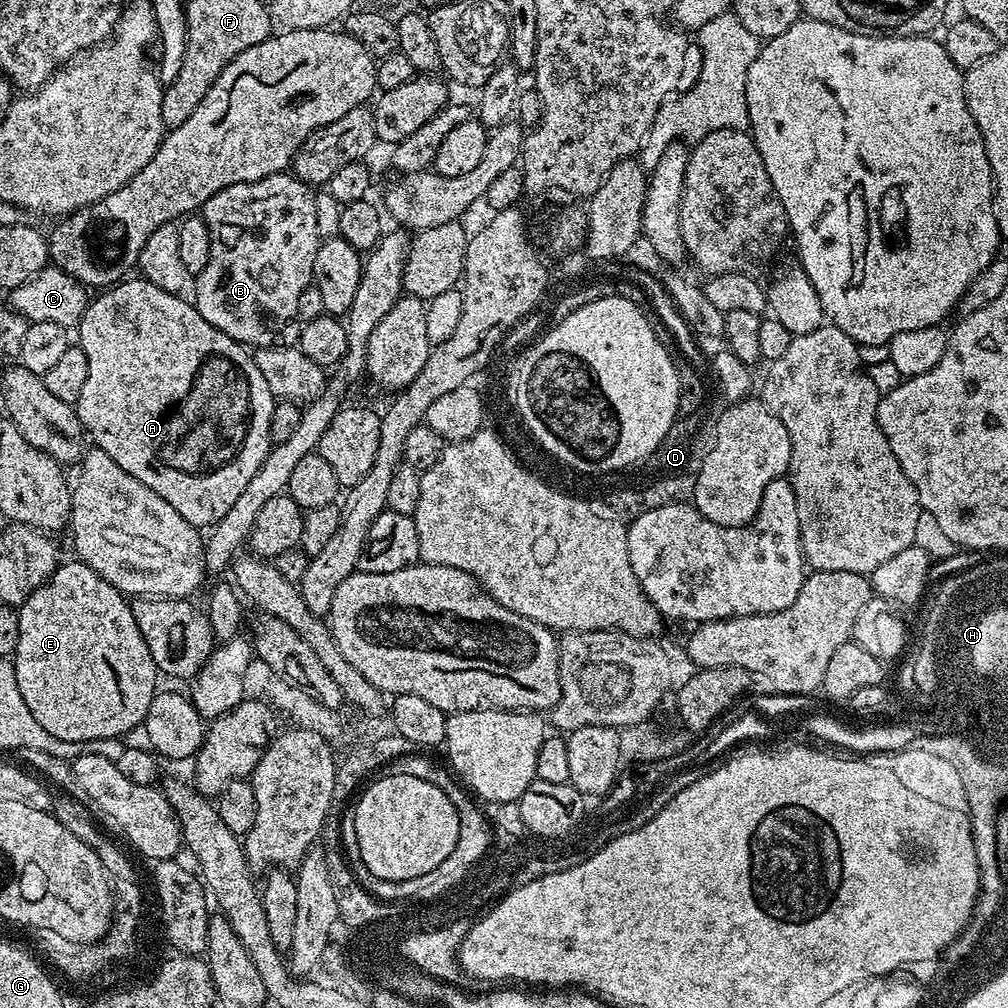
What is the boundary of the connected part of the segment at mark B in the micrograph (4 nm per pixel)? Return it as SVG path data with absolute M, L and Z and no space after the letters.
M282 171L258 182L226 186L206 201L202 215L210 230L210 262L195 277L194 303L210 326L252 350L290 347L299 341L302 325L296 318L298 298L312 283L314 254L321 242L315 218L316 195L304 181Z

